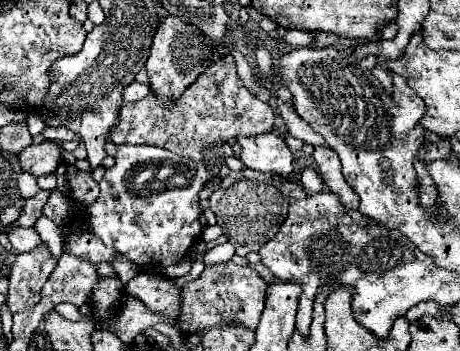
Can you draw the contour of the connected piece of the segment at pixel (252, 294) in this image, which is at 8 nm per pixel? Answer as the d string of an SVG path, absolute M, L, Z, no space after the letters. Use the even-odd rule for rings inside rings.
M227 261L223 265L205 267L199 279L189 281L183 287L183 313L177 317L177 327L185 333L197 333L201 327L213 327L219 321L233 319L255 331L259 317L265 305L267 283L251 265L235 265ZM203 293L205 293L205 311L203 311Z

